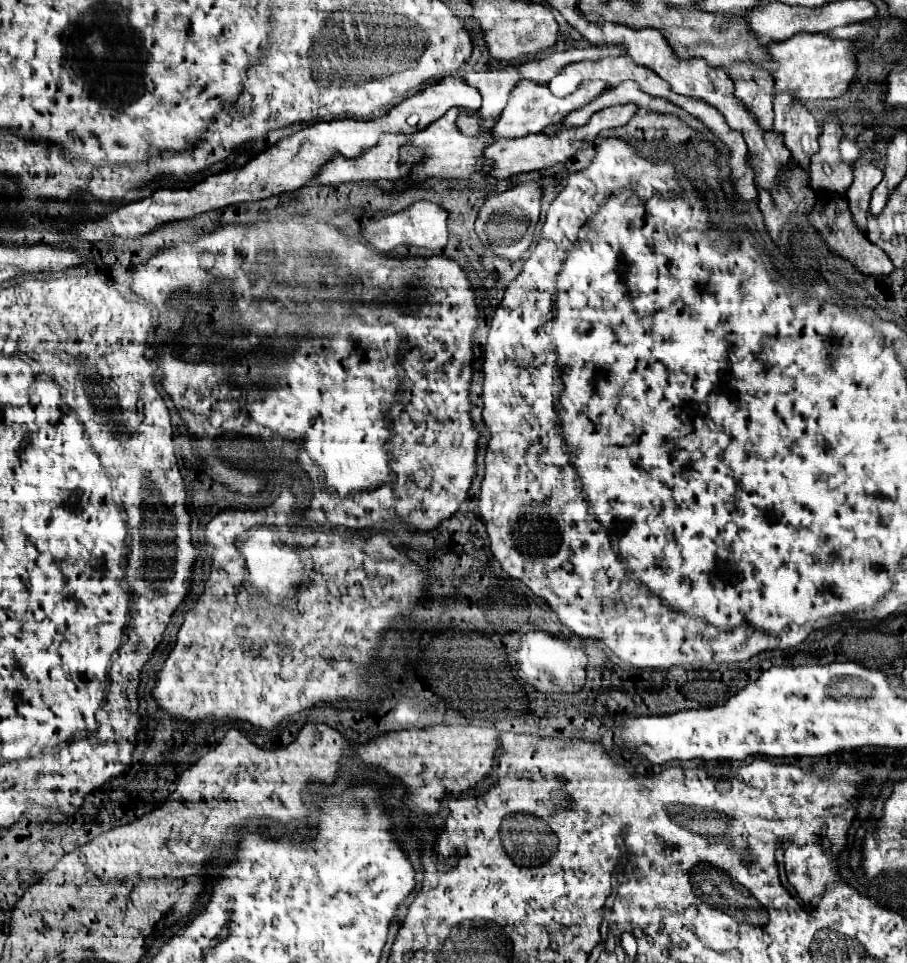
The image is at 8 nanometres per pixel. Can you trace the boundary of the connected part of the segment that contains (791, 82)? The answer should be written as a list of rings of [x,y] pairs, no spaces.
[[[801,32],[801,34],[795,34],[793,38],[789,38],[785,42],[771,44],[769,46],[769,54],[773,56],[773,60],[777,64],[777,70],[773,72],[775,94],[791,92],[801,102],[815,100],[815,98],[839,98],[855,82],[855,74],[857,74],[857,46],[851,40],[835,40],[835,38],[825,36],[825,34]]]

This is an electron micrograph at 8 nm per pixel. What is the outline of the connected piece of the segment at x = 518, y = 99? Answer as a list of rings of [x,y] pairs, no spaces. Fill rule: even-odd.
[[[521,80],[513,90],[511,90],[511,96],[509,96],[509,104],[507,108],[503,110],[495,130],[493,130],[493,136],[497,138],[519,138],[519,136],[529,136],[529,134],[539,134],[543,132],[547,126],[553,126],[553,124],[559,124],[565,120],[567,114],[583,108],[585,104],[589,104],[591,100],[595,100],[597,96],[601,96],[603,92],[607,92],[607,84],[603,82],[583,82],[579,84],[579,88],[565,96],[565,98],[557,98],[549,92],[547,84],[539,84],[539,82],[531,82],[531,80]]]

